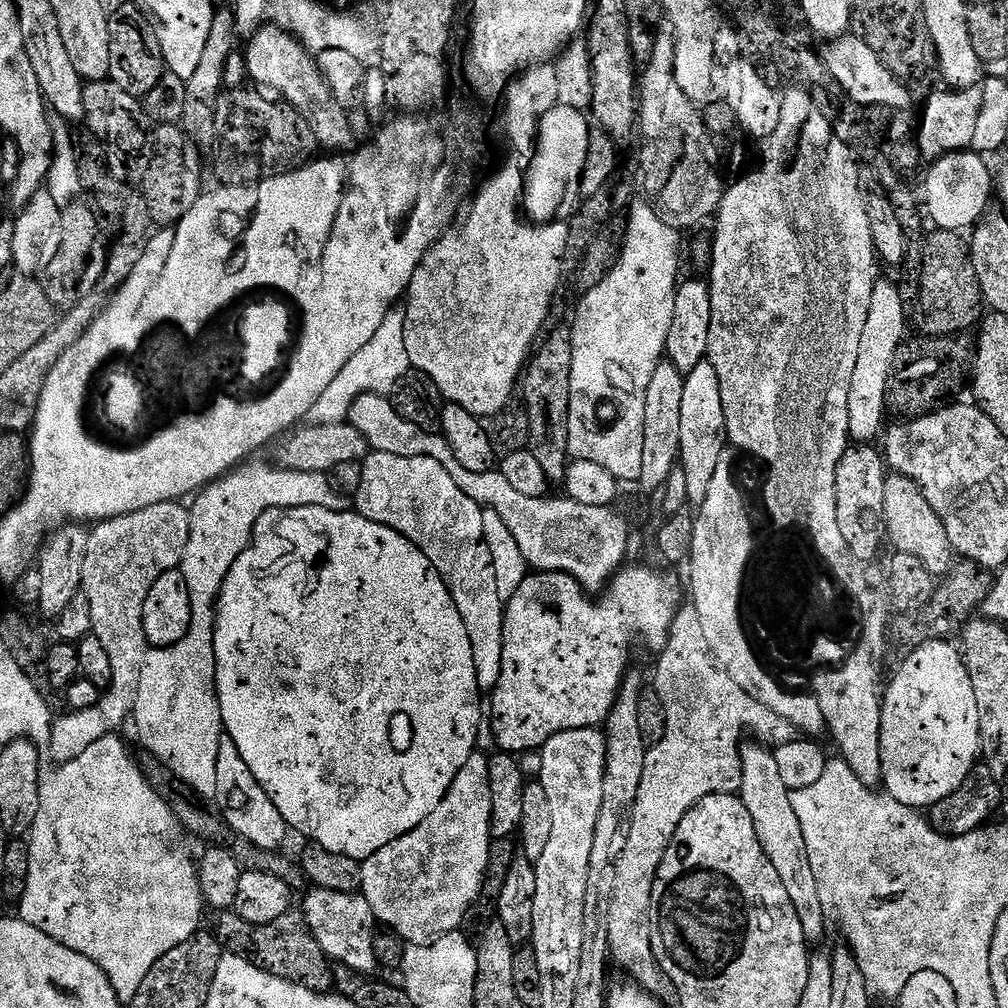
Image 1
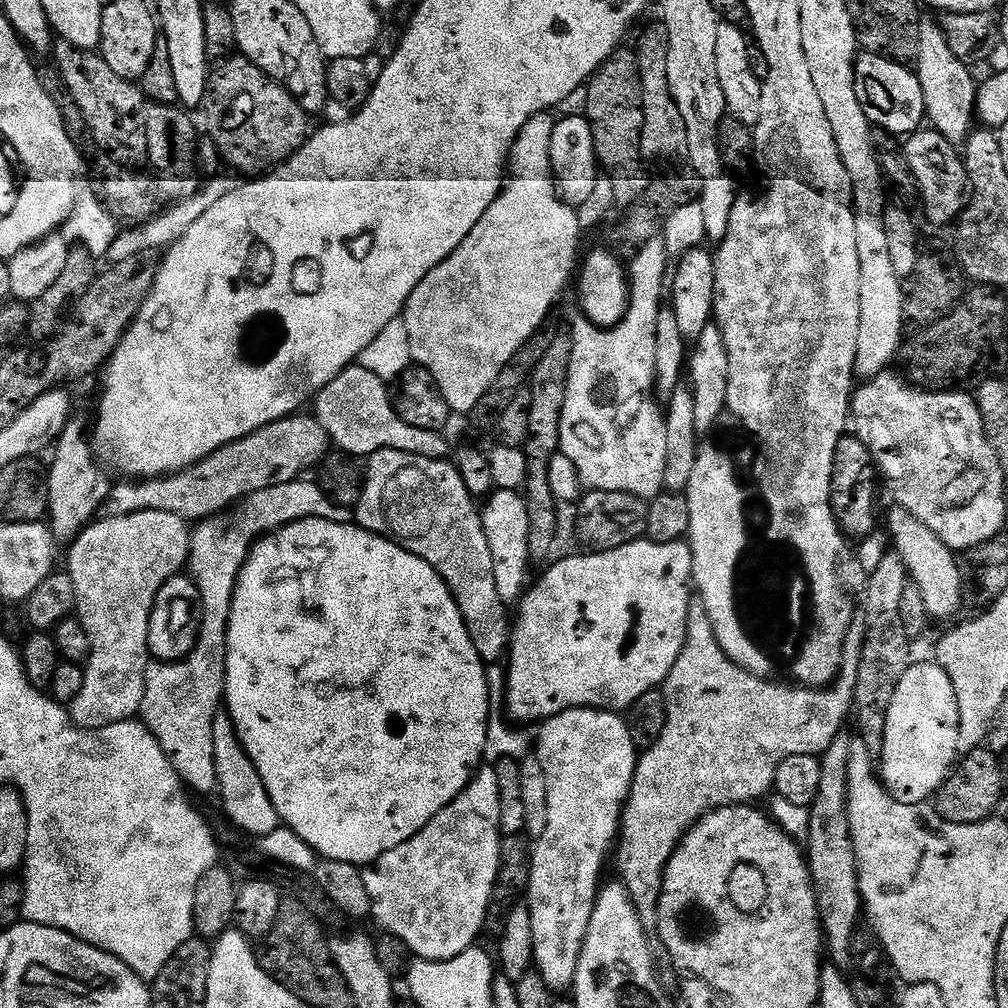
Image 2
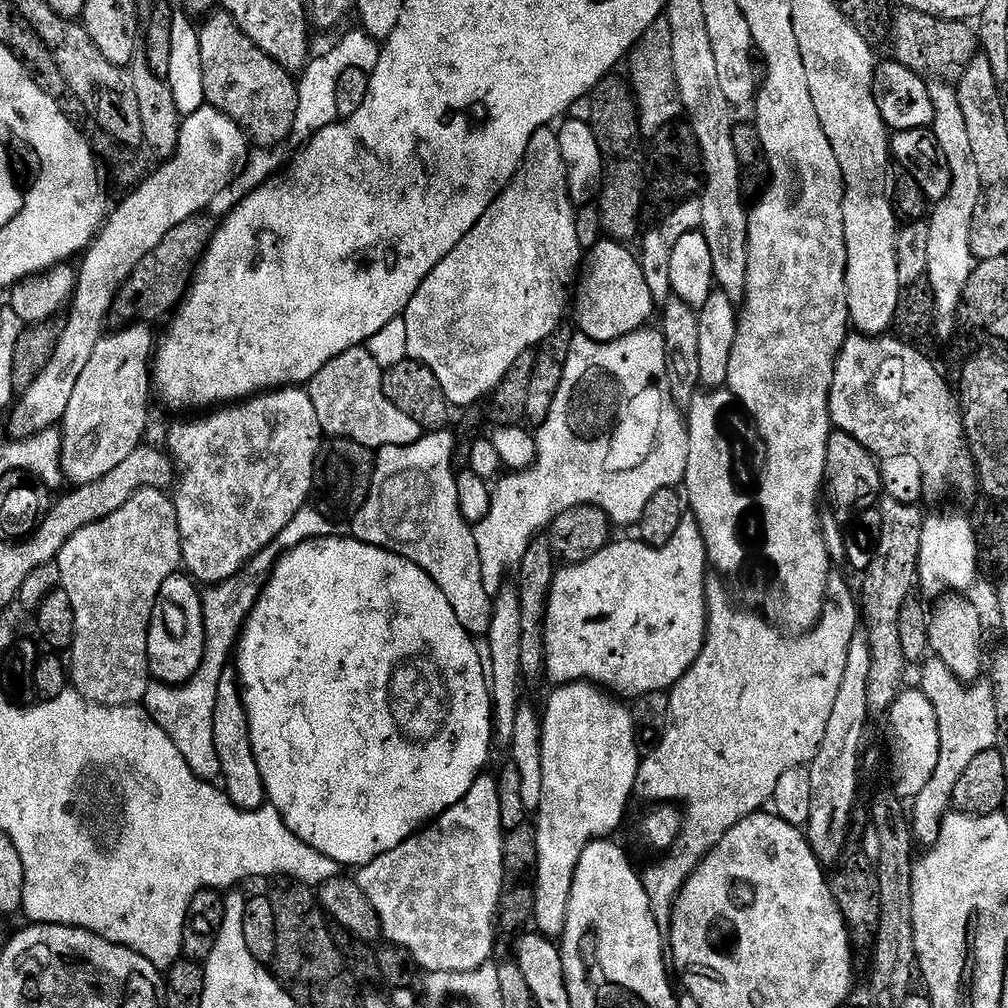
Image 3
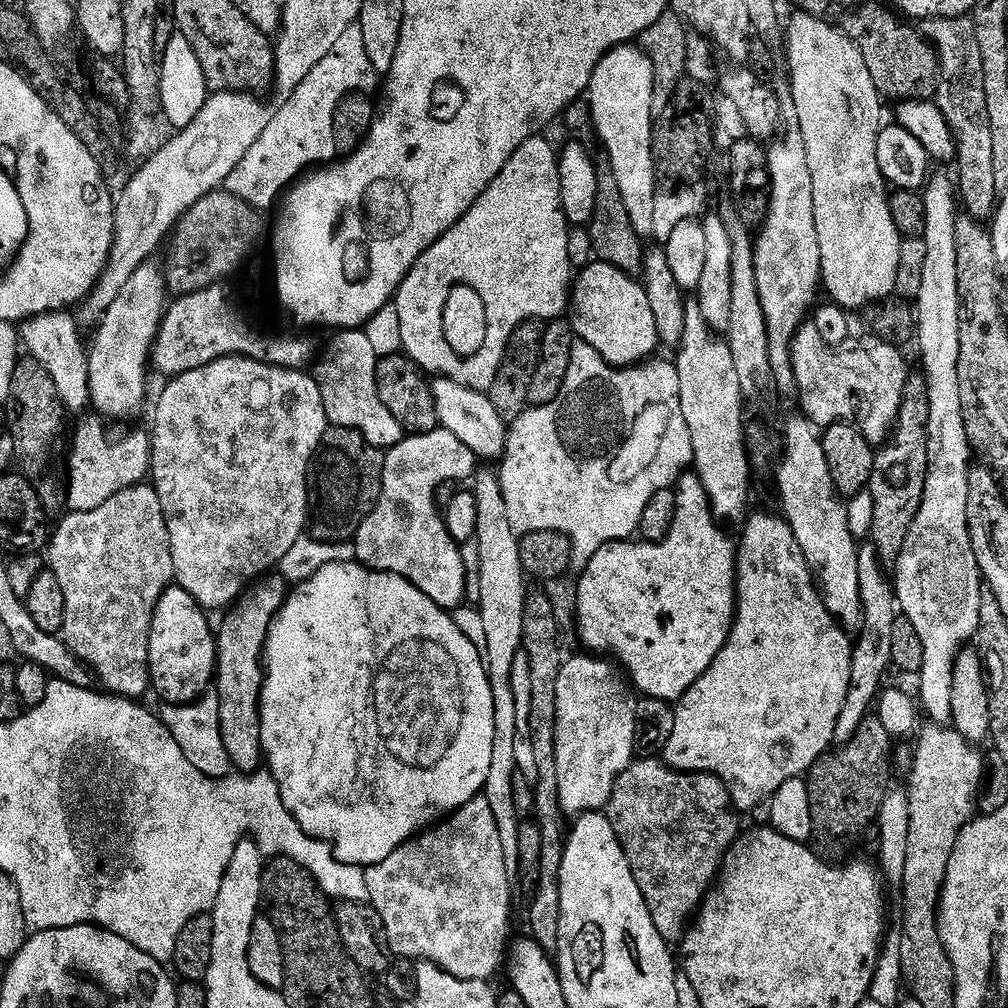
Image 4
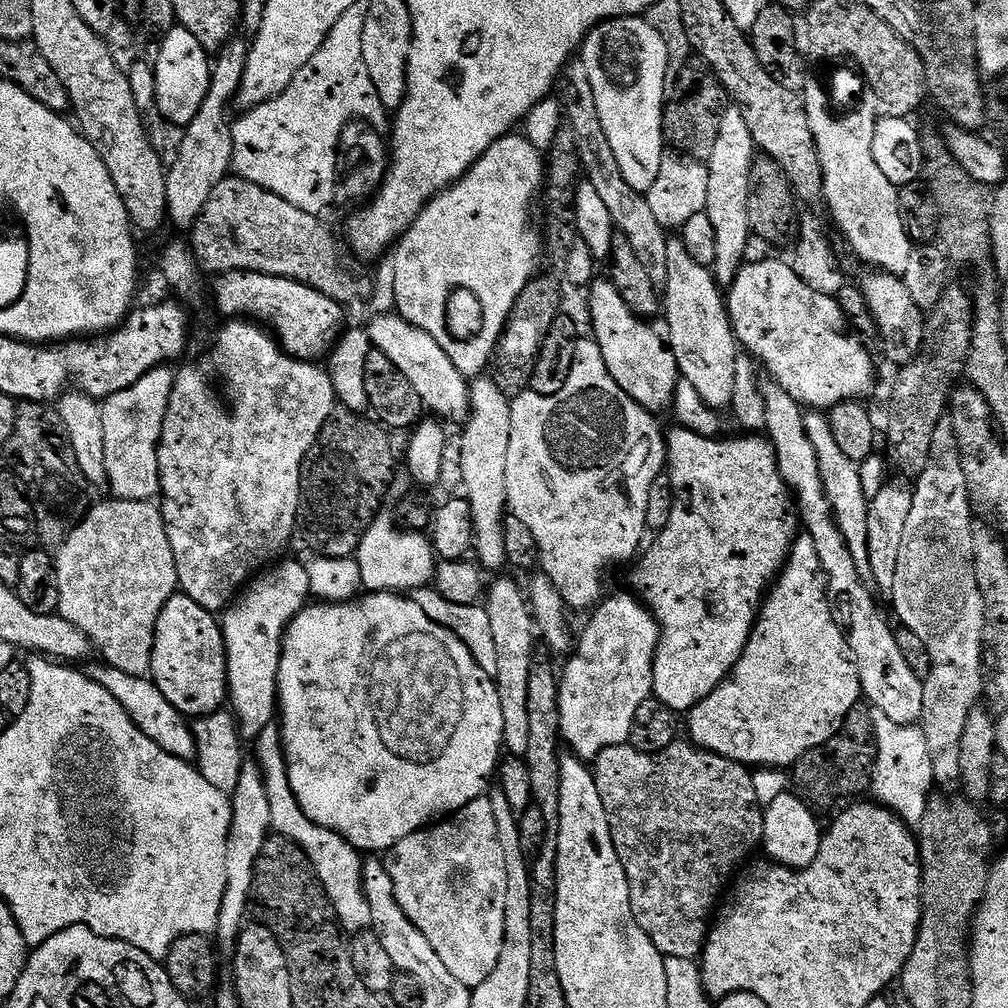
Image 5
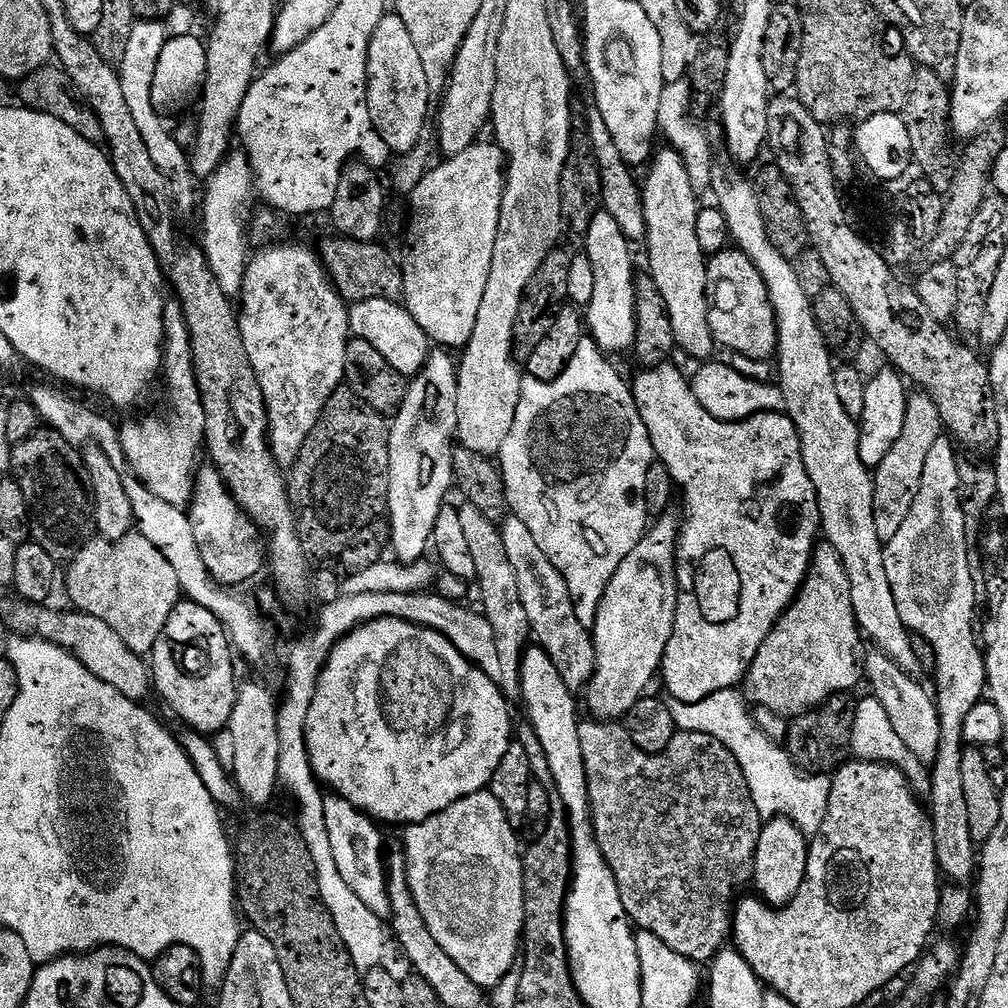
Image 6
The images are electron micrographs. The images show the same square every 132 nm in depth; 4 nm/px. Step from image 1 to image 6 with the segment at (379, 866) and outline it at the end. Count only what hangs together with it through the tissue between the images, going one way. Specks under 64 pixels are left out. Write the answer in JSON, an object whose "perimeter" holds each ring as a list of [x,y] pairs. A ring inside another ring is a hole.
{"perimeter":[[[491,790],[475,792],[450,806],[446,806],[446,810],[426,818],[420,824],[407,825],[403,832],[402,851],[408,871],[408,885],[414,894],[414,902],[422,914],[430,934],[434,934],[434,942],[438,942],[438,946],[442,946],[442,950],[446,950],[446,954],[450,954],[450,958],[454,958],[454,966],[458,966],[458,970],[462,970],[462,974],[466,974],[466,978],[473,980],[481,990],[495,988],[502,982],[506,973],[513,971],[518,964],[518,953],[522,948],[524,934],[524,890],[526,887],[526,881],[524,881],[526,869],[522,859],[522,847],[520,848],[519,842],[516,841],[517,829],[508,821],[508,815],[502,810],[502,802],[498,802],[498,798],[494,798]]]}

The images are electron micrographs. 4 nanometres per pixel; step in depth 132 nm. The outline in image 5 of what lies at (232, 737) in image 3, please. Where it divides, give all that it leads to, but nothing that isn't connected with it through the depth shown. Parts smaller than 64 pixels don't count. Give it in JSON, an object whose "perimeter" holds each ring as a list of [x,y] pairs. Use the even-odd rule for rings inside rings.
{"perimeter":[[[288,560],[285,564],[277,563],[275,566],[269,567],[267,570],[261,571],[237,595],[235,601],[228,605],[222,616],[222,631],[224,634],[224,649],[226,650],[226,658],[228,659],[228,700],[230,701],[231,711],[234,713],[237,725],[240,730],[241,737],[245,741],[259,741],[264,734],[265,728],[270,728],[278,716],[278,670],[280,669],[280,655],[284,649],[284,633],[287,632],[289,624],[295,619],[303,608],[309,603],[311,593],[311,575],[304,564],[300,565],[296,560]]]}

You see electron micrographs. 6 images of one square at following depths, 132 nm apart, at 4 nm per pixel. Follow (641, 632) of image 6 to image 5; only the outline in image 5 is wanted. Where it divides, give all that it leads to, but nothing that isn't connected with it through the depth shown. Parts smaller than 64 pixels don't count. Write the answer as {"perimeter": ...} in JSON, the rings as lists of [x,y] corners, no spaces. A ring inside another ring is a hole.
{"perimeter":[[[635,595],[632,596],[612,596],[591,613],[592,621],[584,637],[581,640],[579,637],[578,647],[564,668],[564,676],[562,672],[559,677],[560,734],[563,743],[567,747],[569,744],[572,747],[569,749],[585,762],[595,761],[609,748],[629,743],[634,714],[638,714],[638,706],[653,695],[652,662],[656,659],[656,648],[660,644],[660,626],[647,607]]]}

